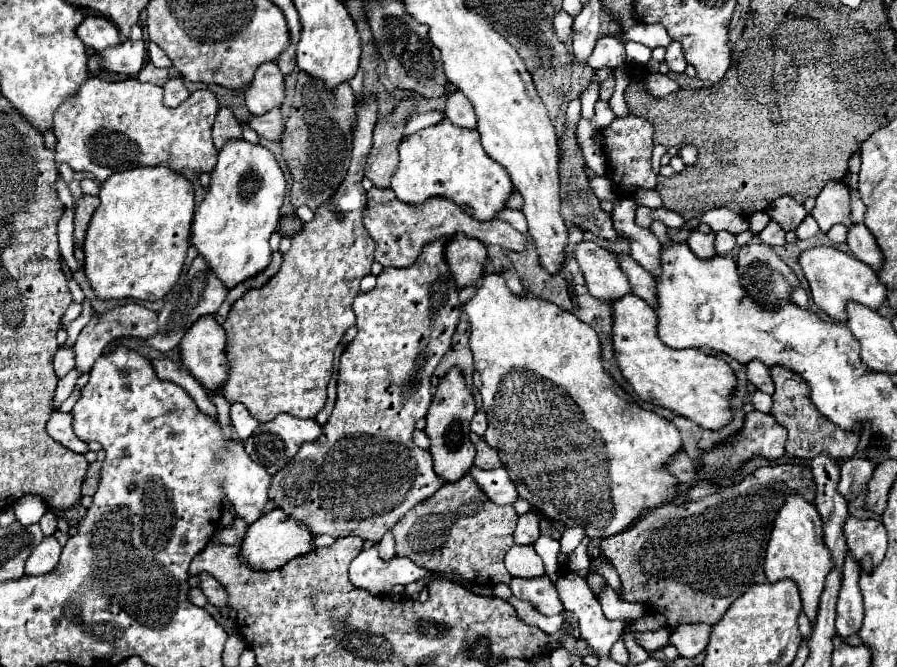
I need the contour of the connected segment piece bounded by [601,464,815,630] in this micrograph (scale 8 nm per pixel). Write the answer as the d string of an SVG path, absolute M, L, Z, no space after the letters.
M781 464L759 468L751 476L743 478L741 484L733 484L717 494L705 496L689 504L659 506L657 510L641 518L635 526L631 526L631 530L603 538L601 552L613 562L621 576L619 598L625 602L641 602L645 606L651 606L667 618L669 630L675 630L675 626L679 624L717 624L727 612L727 608L749 586L765 582L763 562L769 534L773 530L777 510L781 510L789 494L799 494L809 504L813 504L815 480L809 466Z

